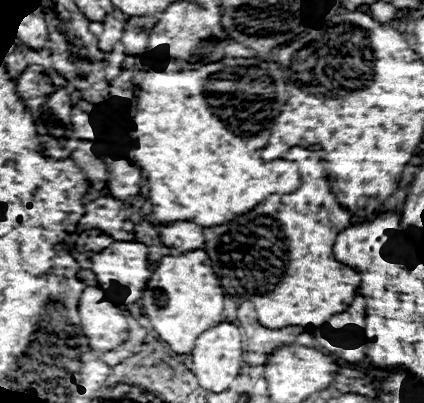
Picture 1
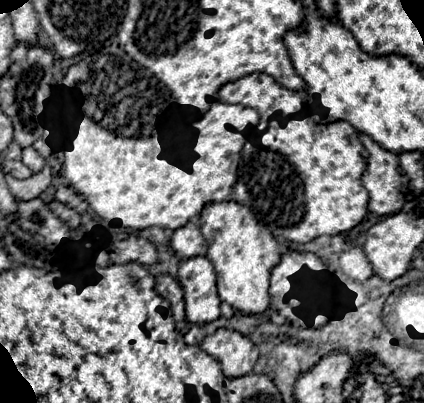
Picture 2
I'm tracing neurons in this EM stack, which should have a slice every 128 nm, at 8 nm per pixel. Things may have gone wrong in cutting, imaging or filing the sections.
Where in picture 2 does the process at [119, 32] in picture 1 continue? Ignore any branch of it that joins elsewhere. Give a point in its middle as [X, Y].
[0, 129]

